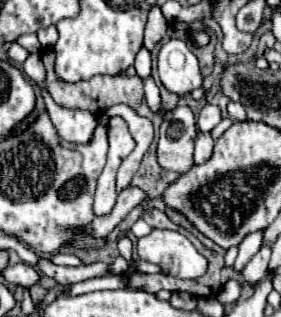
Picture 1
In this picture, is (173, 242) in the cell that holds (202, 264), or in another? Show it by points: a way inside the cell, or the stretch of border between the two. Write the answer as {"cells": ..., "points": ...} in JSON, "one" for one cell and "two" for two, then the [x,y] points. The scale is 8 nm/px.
{"cells":"one","points":[[187,255]]}

